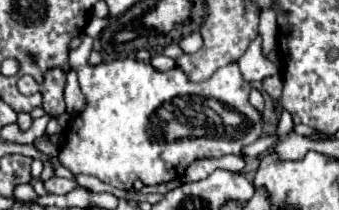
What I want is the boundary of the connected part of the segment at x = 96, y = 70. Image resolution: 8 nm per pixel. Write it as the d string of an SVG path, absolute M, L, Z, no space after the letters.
M81 34L81 46L69 54L69 66L77 70L81 92L87 98L85 110L71 126L63 130L67 144L59 152L59 162L73 174L91 174L101 182L121 190L131 190L135 180L141 180L147 186L155 186L181 178L181 172L199 158L221 158L227 154L243 158L243 148L263 136L263 116L249 104L251 86L243 80L237 64L219 68L209 80L193 82L177 66L167 72L159 72L153 70L151 64L131 58L89 66L87 58L91 46L91 36Z

